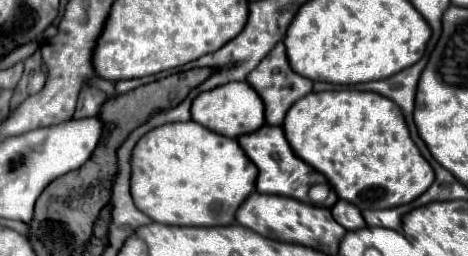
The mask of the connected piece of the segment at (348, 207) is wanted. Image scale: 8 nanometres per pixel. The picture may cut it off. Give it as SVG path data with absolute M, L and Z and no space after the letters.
M338 200L336 206L332 206L332 214L334 218L346 228L346 230L360 230L366 226L360 210L350 204L350 202L344 202L344 200Z

